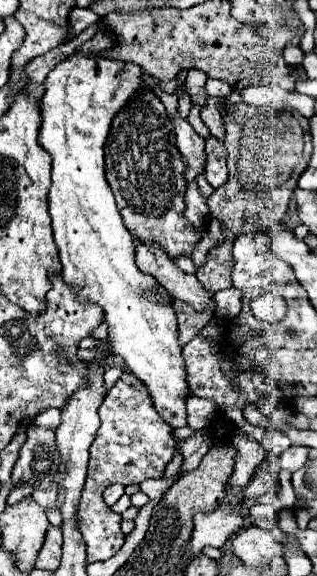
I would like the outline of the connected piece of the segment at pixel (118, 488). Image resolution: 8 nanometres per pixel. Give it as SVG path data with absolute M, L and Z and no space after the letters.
M115 483L115 485L109 485L109 487L103 491L105 503L107 503L107 505L115 505L123 493L125 493L123 485L117 485L117 483Z

